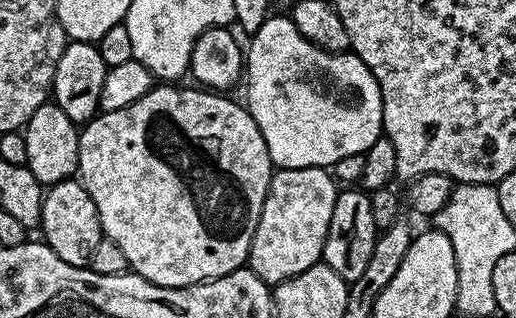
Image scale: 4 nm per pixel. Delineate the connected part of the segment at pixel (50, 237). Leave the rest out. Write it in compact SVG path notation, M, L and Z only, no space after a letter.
M70 179L68 181L60 181L57 185L48 186L44 190L41 198L41 223L39 233L42 233L44 244L51 247L51 251L55 251L55 255L59 255L59 259L63 259L63 263L71 263L80 269L88 266L91 255L95 255L95 247L101 242L103 236L101 232L101 220L99 219L99 211L95 207L95 203L91 199L91 195L87 195L87 191L81 185L80 180Z

